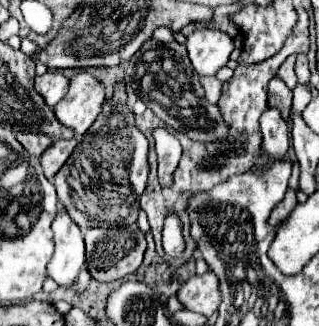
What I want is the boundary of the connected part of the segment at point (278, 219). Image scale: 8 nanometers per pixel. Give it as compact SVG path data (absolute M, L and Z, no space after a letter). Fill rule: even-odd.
M288 189L288 191L286 191L286 199L274 209L274 213L272 213L272 217L268 219L268 223L274 226L279 225L292 213L292 209L294 209L296 205L298 205L298 201L296 201L296 191L294 191L294 189Z

